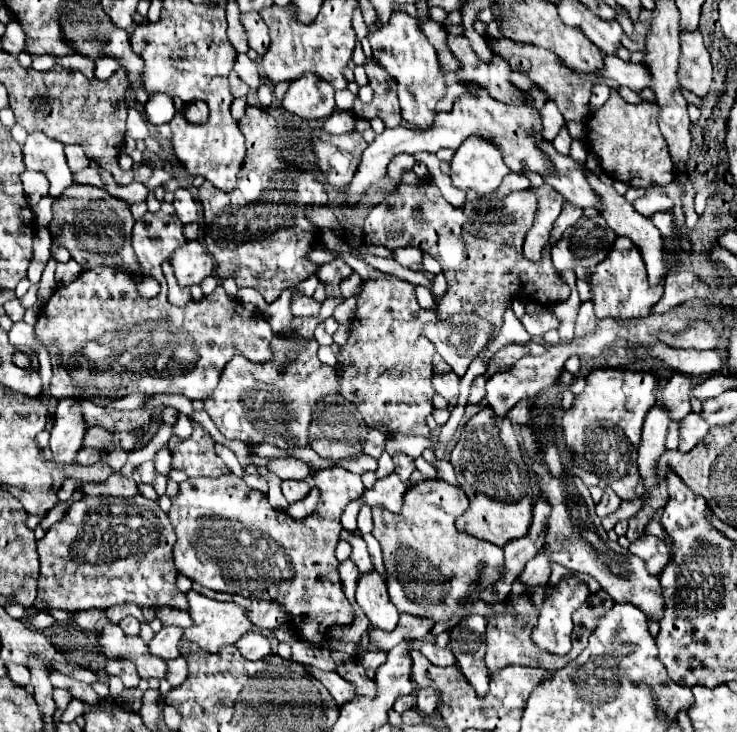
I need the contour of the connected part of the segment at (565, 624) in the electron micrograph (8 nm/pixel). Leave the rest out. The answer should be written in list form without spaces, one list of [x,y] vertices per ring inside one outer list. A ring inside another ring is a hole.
[[[563,576],[549,592],[549,596],[543,598],[543,606],[541,606],[541,614],[539,614],[539,622],[533,628],[533,644],[537,644],[543,652],[549,654],[567,654],[571,650],[571,630],[573,630],[573,622],[571,622],[571,614],[587,600],[589,590],[587,584],[577,580],[575,576]]]

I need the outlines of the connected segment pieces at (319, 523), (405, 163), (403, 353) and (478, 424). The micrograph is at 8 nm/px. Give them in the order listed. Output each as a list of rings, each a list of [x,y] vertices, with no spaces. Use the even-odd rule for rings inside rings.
[[[339,466],[331,470],[319,470],[313,477],[315,487],[320,492],[320,502],[317,504],[317,510],[305,520],[293,520],[291,516],[287,516],[287,512],[271,508],[261,492],[251,490],[235,474],[221,476],[215,480],[189,478],[181,482],[179,494],[171,500],[171,510],[167,512],[177,534],[173,558],[179,574],[185,574],[201,586],[229,594],[277,602],[291,618],[291,624],[301,640],[317,648],[325,648],[329,652],[345,652],[349,656],[357,656],[357,644],[331,644],[327,632],[333,626],[349,626],[353,622],[353,608],[345,598],[339,580],[339,562],[335,558],[335,546],[343,530],[341,514],[351,500],[357,500],[363,494],[365,486],[361,482],[361,476],[351,474]],[[289,562],[295,572],[293,578],[289,578]]]
[[[397,154],[393,158],[393,162],[389,164],[389,168],[387,168],[387,178],[399,182],[401,180],[401,174],[407,172],[407,170],[411,170],[413,164],[415,164],[415,160],[413,160],[411,154]]]
[[[329,230],[322,235],[322,240],[328,248],[339,252],[361,278],[367,280],[357,300],[357,314],[351,324],[347,344],[337,356],[341,366],[339,394],[357,406],[369,428],[377,428],[387,436],[429,436],[425,418],[433,412],[431,398],[435,390],[431,384],[431,358],[435,354],[435,346],[421,336],[421,328],[437,322],[437,314],[421,310],[410,282],[389,274],[385,276],[363,260],[351,256],[352,246],[345,239],[339,239]]]
[[[483,408],[475,414],[465,424],[459,442],[451,452],[451,464],[459,486],[469,498],[469,510],[457,518],[457,528],[461,528],[461,532],[497,544],[499,548],[509,540],[525,536],[531,524],[535,490],[509,418],[493,416],[491,408]]]

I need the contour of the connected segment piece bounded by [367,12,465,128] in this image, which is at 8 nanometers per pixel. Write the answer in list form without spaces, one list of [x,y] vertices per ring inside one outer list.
[[[393,12],[391,20],[383,24],[377,32],[367,34],[371,44],[373,57],[389,76],[397,82],[401,116],[415,128],[429,128],[437,112],[449,112],[455,98],[465,92],[465,88],[455,80],[455,72],[449,78],[443,76],[443,70],[437,62],[437,52],[429,44],[429,40],[419,32],[419,24],[413,16],[405,12]]]

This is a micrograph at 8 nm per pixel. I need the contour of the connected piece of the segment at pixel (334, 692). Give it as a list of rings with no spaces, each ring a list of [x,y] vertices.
[[[309,668],[309,674],[327,688],[327,692],[333,696],[337,706],[343,706],[355,698],[355,686],[351,682],[343,680],[337,672],[323,672],[317,668]]]

